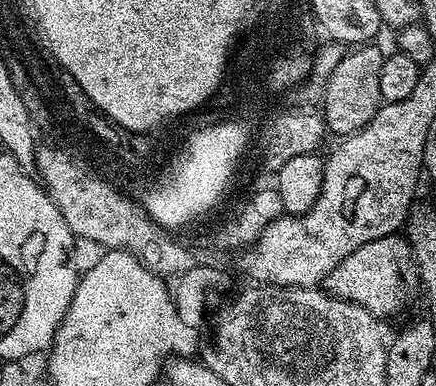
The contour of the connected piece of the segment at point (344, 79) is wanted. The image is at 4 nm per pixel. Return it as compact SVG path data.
M367 43L343 52L340 63L325 81L326 94L322 97L320 112L326 122L327 130L335 133L335 138L345 139L352 133L358 133L378 114L384 102L380 95L380 67L384 56L377 44Z

